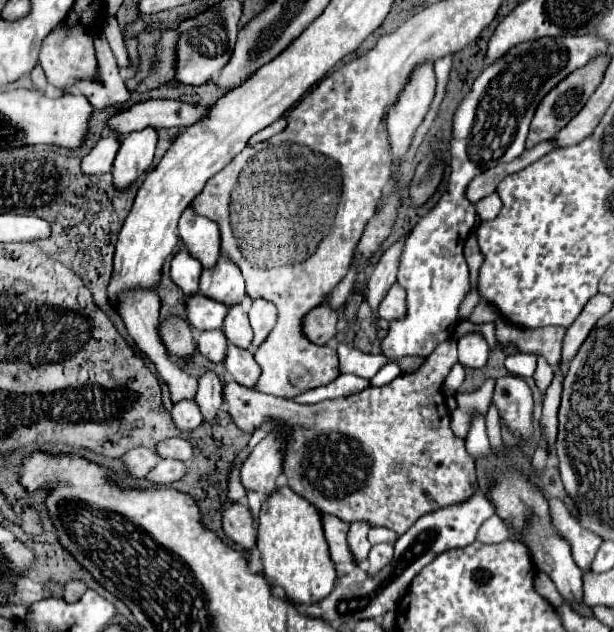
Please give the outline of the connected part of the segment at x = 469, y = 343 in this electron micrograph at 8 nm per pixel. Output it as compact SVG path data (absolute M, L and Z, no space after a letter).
M469 333L459 339L459 363L471 369L481 369L487 363L489 345L479 333Z

